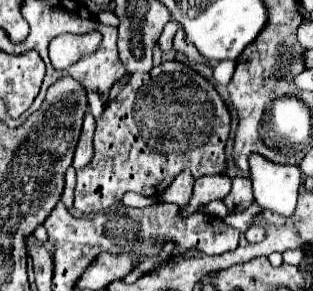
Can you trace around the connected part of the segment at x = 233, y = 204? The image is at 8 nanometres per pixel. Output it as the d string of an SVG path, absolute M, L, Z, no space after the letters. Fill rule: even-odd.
M246 176L234 178L230 194L226 198L222 198L222 202L226 204L226 208L230 212L242 212L242 210L246 210L252 204L252 200L254 200L254 196L252 196L252 184L250 184L250 178L246 178Z

